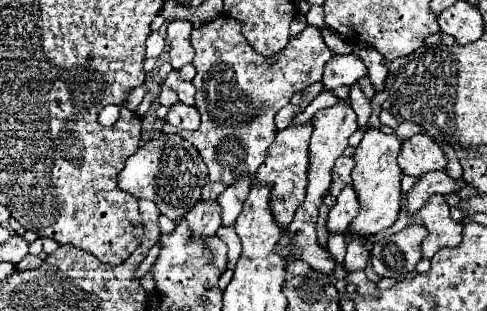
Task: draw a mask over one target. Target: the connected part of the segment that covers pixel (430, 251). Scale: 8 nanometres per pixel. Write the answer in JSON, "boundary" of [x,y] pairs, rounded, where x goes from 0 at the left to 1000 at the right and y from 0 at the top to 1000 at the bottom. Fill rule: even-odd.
{"boundary":[[[889,627],[881,653],[860,678],[860,704],[881,743],[864,788],[869,833],[885,833],[906,794],[938,794],[947,781],[951,723],[926,704],[922,659],[914,653],[910,627]]]}

